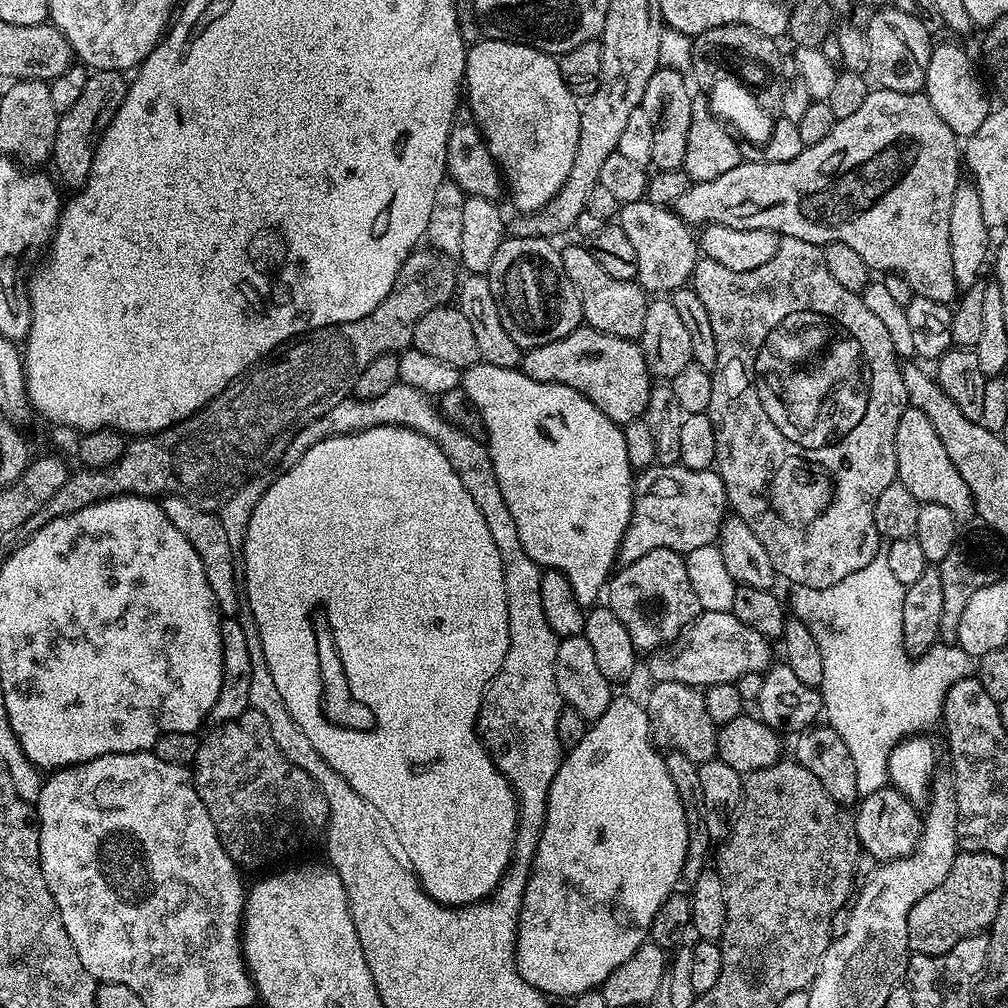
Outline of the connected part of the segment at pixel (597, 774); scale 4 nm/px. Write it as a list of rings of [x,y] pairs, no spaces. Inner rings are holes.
[[[613,698],[610,706],[606,706],[606,714],[591,721],[578,746],[567,749],[566,755],[558,766],[558,774],[554,774],[554,782],[550,782],[548,795],[548,813],[542,830],[542,838],[538,838],[538,850],[534,854],[534,862],[530,870],[530,878],[526,882],[526,894],[522,898],[522,910],[516,920],[516,972],[530,986],[534,986],[545,997],[568,996],[575,998],[583,992],[599,989],[604,979],[609,976],[638,946],[649,939],[654,914],[658,914],[658,906],[666,902],[666,898],[677,891],[684,874],[686,850],[688,849],[688,823],[682,810],[682,802],[678,798],[678,790],[674,790],[674,782],[670,779],[670,770],[666,770],[666,762],[661,749],[652,738],[652,724],[648,720],[648,710],[643,703],[636,700],[620,700]]]

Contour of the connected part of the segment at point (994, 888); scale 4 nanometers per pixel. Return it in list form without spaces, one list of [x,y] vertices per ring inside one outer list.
[[[957,851],[954,866],[950,866],[950,874],[946,874],[946,882],[942,882],[942,886],[938,886],[934,890],[930,890],[930,894],[926,894],[926,898],[918,898],[918,902],[914,902],[914,910],[910,910],[910,918],[906,922],[909,949],[917,956],[941,956],[946,954],[946,950],[958,946],[958,942],[962,942],[962,938],[991,929],[994,918],[998,914],[998,902],[1006,894],[1004,862],[1001,857],[994,854]]]

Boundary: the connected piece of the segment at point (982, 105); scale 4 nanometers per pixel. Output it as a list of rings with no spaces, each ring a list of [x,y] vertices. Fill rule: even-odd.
[[[954,44],[935,45],[931,49],[924,92],[938,116],[950,126],[958,138],[972,136],[992,109],[978,74],[980,75],[979,69],[976,70],[964,49]]]

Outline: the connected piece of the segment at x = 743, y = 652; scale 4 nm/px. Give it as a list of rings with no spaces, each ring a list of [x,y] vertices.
[[[701,611],[700,615],[672,641],[647,657],[648,672],[655,683],[678,682],[689,684],[691,688],[701,690],[710,687],[711,684],[736,684],[744,675],[751,672],[763,673],[773,663],[772,648],[769,637],[758,634],[758,630],[750,630],[746,622],[738,622],[738,618],[730,612],[706,612]]]

